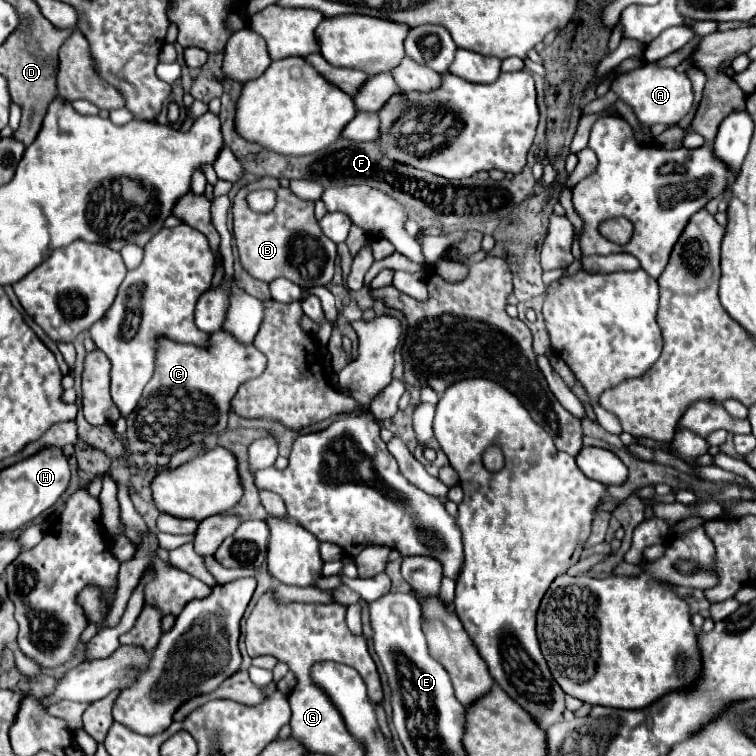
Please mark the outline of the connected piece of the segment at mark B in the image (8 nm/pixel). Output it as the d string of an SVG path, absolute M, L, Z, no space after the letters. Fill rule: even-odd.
M260 178L252 184L246 184L238 190L232 214L234 214L234 238L240 252L242 266L258 280L270 282L276 278L286 278L296 282L302 288L312 286L326 286L334 276L334 260L336 260L336 244L328 240L320 232L318 220L314 218L314 202L300 200L290 188L278 188L278 202L276 208L268 214L252 212L246 204L246 196L252 190L278 186L276 178Z

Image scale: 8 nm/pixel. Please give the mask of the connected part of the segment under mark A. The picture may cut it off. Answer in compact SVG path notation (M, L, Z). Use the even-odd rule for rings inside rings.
M644 62L640 68L618 74L612 80L610 90L618 96L618 100L634 110L636 118L644 126L676 124L690 112L694 102L694 90L688 74L678 72L676 68L660 68L656 62Z

